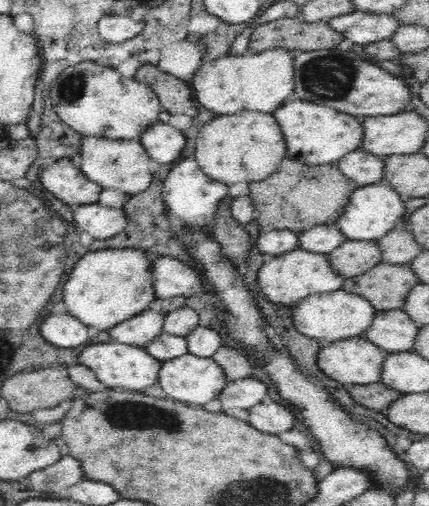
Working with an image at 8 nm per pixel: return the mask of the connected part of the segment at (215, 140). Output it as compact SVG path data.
M242 110L232 115L215 116L202 126L196 137L193 156L200 169L227 186L270 177L286 155L286 144L275 117L259 111Z

